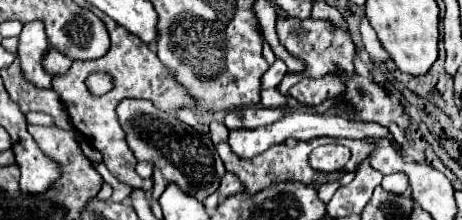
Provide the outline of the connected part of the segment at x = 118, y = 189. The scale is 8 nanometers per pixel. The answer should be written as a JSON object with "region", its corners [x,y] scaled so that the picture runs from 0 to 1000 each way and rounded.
{"region":[[[193,723],[197,732],[197,750],[214,777],[214,795],[223,805],[223,823],[227,832],[236,832],[240,850],[245,850],[245,886],[240,886],[240,914],[249,914],[249,923],[262,923],[271,895],[279,895],[284,886],[284,868],[288,868],[288,850],[279,850],[279,841],[271,841],[271,832],[262,832],[262,823],[253,823],[240,786],[236,786],[236,768],[223,750],[223,732],[201,732],[201,723]]]}

